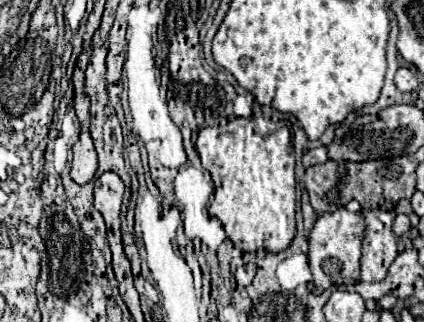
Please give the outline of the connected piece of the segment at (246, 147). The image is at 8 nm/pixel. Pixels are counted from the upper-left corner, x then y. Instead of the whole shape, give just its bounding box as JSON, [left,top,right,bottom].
[198,117,296,253]

